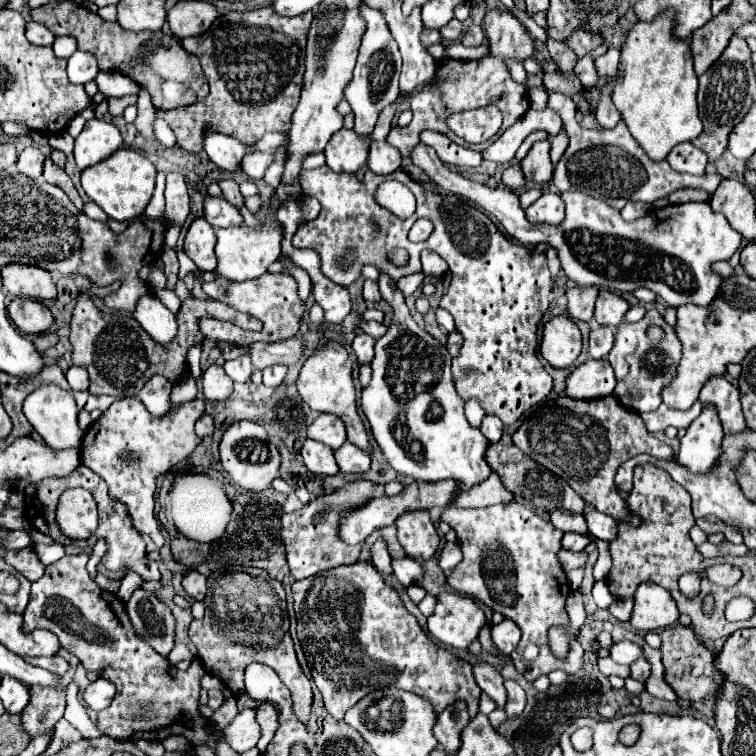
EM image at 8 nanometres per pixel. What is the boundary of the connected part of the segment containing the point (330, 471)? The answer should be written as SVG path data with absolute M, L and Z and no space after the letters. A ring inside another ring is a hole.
M306 440L304 446L302 446L302 458L304 458L306 468L314 474L324 474L324 476L338 474L338 464L334 460L334 450L328 448L322 442Z

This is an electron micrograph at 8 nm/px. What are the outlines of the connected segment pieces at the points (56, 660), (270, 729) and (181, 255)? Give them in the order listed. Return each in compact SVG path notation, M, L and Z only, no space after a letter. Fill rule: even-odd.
M52 656L52 658L24 658L24 662L44 668L56 676L62 676L68 670L68 662L62 656Z
M260 704L256 708L256 720L262 728L262 736L258 740L258 750L264 752L278 730L278 712L276 712L274 704Z
M174 248L174 250L175 250L176 253L177 253L177 257L178 257L178 260L179 260L179 265L180 265L180 267L179 267L179 273L178 273L178 280L179 280L179 281L183 281L184 278L185 278L185 276L186 276L188 273L193 273L193 274L194 274L194 277L195 277L198 281L200 281L201 283L203 283L203 280L199 280L198 268L196 268L196 265L195 265L194 262L186 255L186 253L184 252L184 250L183 250L183 249L178 250L178 249L176 249L176 248Z

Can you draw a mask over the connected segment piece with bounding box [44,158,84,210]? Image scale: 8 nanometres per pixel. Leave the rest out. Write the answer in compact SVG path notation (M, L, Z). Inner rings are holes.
M50 158L44 162L44 180L46 180L46 182L50 182L50 184L60 186L60 188L68 194L68 198L74 202L74 206L76 206L78 210L84 210L84 202L82 202L82 198L80 198L78 190L74 188L72 180L70 180L70 178L68 178L68 174L66 174L60 166L56 166Z

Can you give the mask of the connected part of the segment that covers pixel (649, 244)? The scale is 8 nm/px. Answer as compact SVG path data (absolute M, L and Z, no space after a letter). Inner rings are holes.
M420 144L418 150L412 152L412 162L420 166L440 188L466 202L478 204L496 216L504 230L520 244L536 246L546 242L556 248L566 276L580 286L598 286L610 292L634 292L644 286L654 290L674 308L688 302L708 306L708 302L716 298L716 290L720 290L722 282L722 278L712 272L710 264L730 260L742 242L742 236L728 224L724 214L714 212L708 202L668 204L666 208L660 208L658 214L652 212L634 222L624 222L620 210L608 206L606 202L600 202L584 192L564 192L566 218L562 224L530 224L520 208L518 194L512 194L512 190L506 190L504 186L488 188L452 172L440 162L434 148Z

